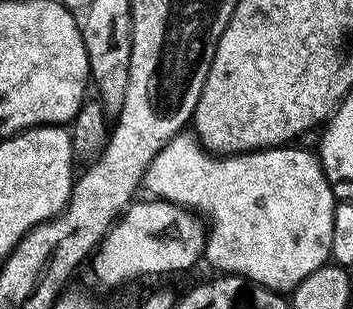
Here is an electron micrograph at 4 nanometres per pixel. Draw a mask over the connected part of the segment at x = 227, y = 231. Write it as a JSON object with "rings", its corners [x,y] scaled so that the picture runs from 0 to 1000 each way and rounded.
{"rings":[[[518,427],[453,479],[442,505],[414,547],[408,579],[408,615],[416,615],[422,638],[436,647],[484,654],[501,667],[521,667],[530,680],[547,680],[564,699],[589,702],[589,754],[584,761],[584,816],[581,845],[598,848],[609,861],[609,877],[626,880],[640,893],[671,893],[680,900],[705,900],[711,913],[725,913],[737,926],[779,945],[824,945],[839,935],[867,893],[881,893],[884,880],[909,861],[926,858],[938,845],[935,806],[941,803],[941,699],[952,644],[932,583],[924,579],[924,560],[907,528],[901,528],[898,495],[887,482],[853,485],[844,466],[813,466],[805,472],[771,472],[762,485],[714,485],[705,498],[646,498],[620,505],[581,482],[569,460],[561,456],[561,437],[547,427]]]}

